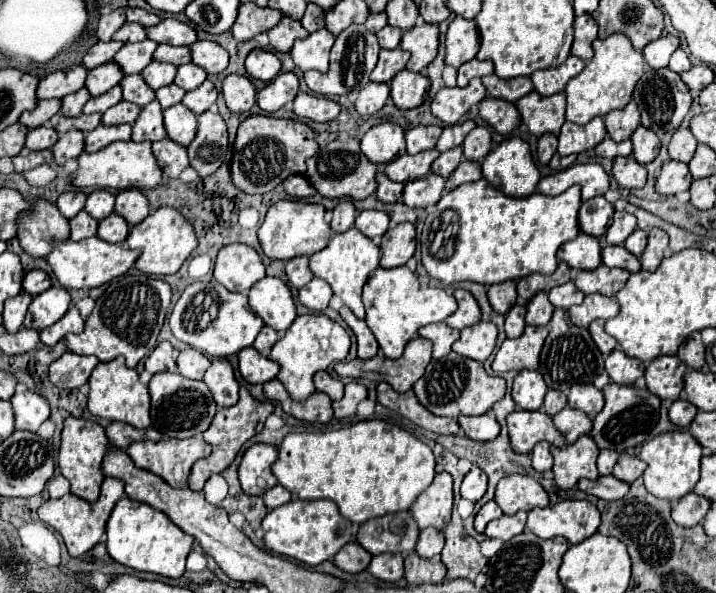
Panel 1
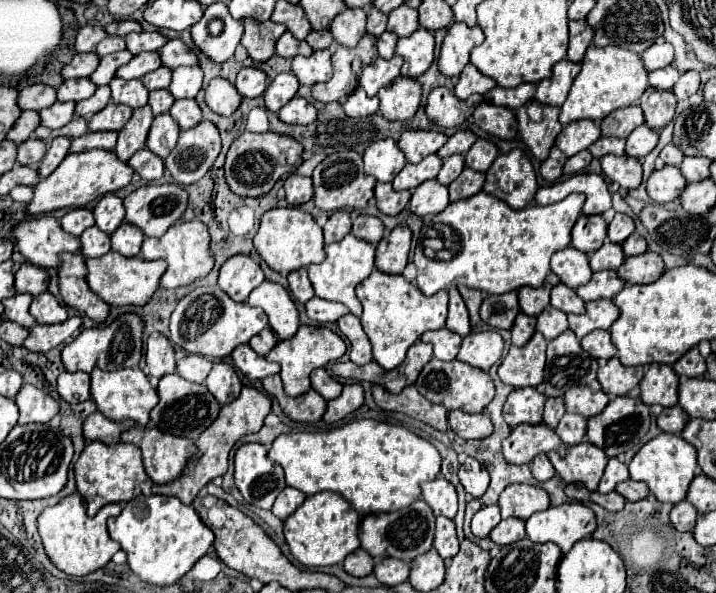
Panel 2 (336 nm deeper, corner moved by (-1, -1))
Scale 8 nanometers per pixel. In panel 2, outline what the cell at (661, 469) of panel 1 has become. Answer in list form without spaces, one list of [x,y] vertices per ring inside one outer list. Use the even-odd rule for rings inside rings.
[[[661,433],[655,439],[647,441],[629,463],[631,479],[645,481],[659,501],[667,501],[673,505],[685,499],[689,483],[695,477],[695,469],[697,469],[697,451],[693,449],[693,445],[683,441],[681,435],[671,433]]]

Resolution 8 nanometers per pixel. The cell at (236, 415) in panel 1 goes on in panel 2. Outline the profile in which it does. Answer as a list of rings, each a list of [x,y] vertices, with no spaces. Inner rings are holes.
[[[243,387],[241,395],[229,403],[229,405],[223,405],[221,411],[219,411],[219,417],[211,423],[211,427],[207,427],[195,441],[199,453],[197,457],[189,463],[189,469],[183,473],[181,479],[177,481],[171,481],[167,485],[153,485],[153,493],[155,495],[171,495],[171,497],[177,497],[181,499],[185,505],[191,505],[193,499],[199,495],[199,491],[215,477],[221,477],[225,475],[227,471],[227,463],[229,463],[229,451],[233,449],[233,445],[249,435],[249,433],[257,433],[261,427],[263,427],[263,419],[269,415],[271,411],[271,399],[263,393],[259,393],[255,387]]]

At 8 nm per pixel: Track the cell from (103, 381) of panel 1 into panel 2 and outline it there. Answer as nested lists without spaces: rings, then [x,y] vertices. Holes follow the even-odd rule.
[[[135,367],[135,369],[117,369],[117,371],[103,371],[103,369],[93,369],[91,373],[91,397],[97,403],[97,409],[111,421],[123,421],[123,419],[133,419],[141,427],[147,425],[149,421],[149,411],[157,405],[159,395],[157,391],[149,385],[145,373]]]

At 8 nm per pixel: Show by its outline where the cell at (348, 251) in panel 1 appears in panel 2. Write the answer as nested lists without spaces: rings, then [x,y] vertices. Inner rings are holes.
[[[347,235],[345,239],[325,245],[325,261],[317,265],[309,265],[309,279],[313,283],[315,295],[327,301],[339,301],[347,305],[347,309],[353,315],[361,315],[361,303],[355,295],[355,285],[361,283],[371,271],[373,271],[373,259],[375,259],[375,247],[369,245],[367,241],[357,239],[355,235]]]

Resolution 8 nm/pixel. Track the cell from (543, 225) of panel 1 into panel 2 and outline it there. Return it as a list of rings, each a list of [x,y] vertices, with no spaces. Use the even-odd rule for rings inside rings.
[[[485,191],[469,199],[449,203],[445,211],[431,219],[433,225],[443,231],[445,247],[431,253],[425,251],[423,237],[417,241],[413,253],[413,263],[417,265],[417,287],[425,295],[445,289],[451,281],[495,295],[509,293],[525,285],[541,287],[545,277],[551,273],[551,255],[571,243],[571,229],[581,215],[583,203],[583,193],[571,193],[565,201],[547,207],[529,205],[515,211],[505,201]]]

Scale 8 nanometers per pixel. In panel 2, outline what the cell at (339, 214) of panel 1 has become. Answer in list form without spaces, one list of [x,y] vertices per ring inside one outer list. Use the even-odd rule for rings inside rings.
[[[335,211],[329,221],[323,227],[325,231],[325,243],[341,241],[351,231],[351,217],[347,211]]]

